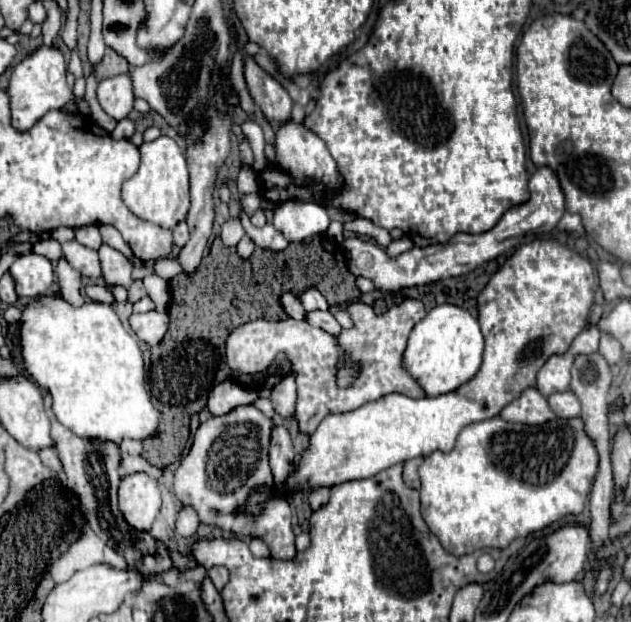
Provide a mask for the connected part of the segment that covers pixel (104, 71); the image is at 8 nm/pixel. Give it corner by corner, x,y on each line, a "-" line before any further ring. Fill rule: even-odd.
106,49
106,55
104,55
102,63
94,71
96,71
96,77
98,79
108,79
112,75
128,73
130,71
130,65
122,57
116,57
116,53
112,53
112,49

